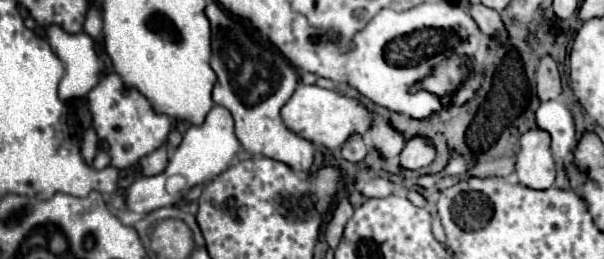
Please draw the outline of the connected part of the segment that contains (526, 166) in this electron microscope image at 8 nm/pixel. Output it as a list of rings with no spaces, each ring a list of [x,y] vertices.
[[[532,129],[518,141],[520,151],[516,155],[518,181],[528,187],[552,187],[554,185],[554,159],[550,153],[550,137],[546,131]]]

